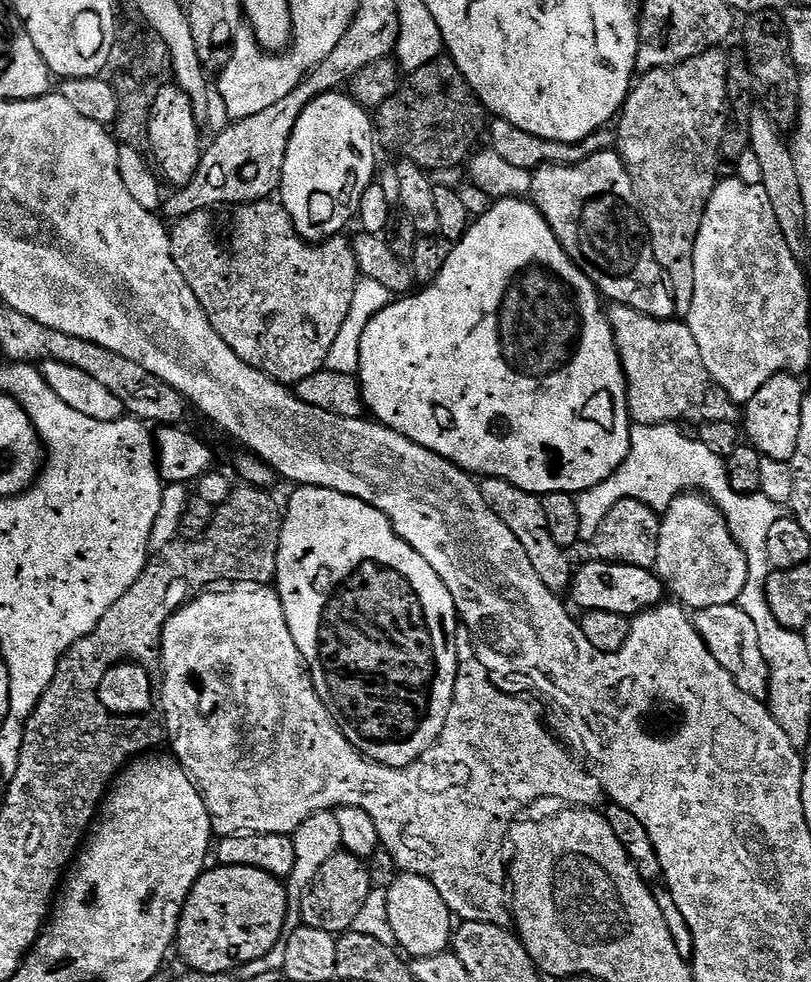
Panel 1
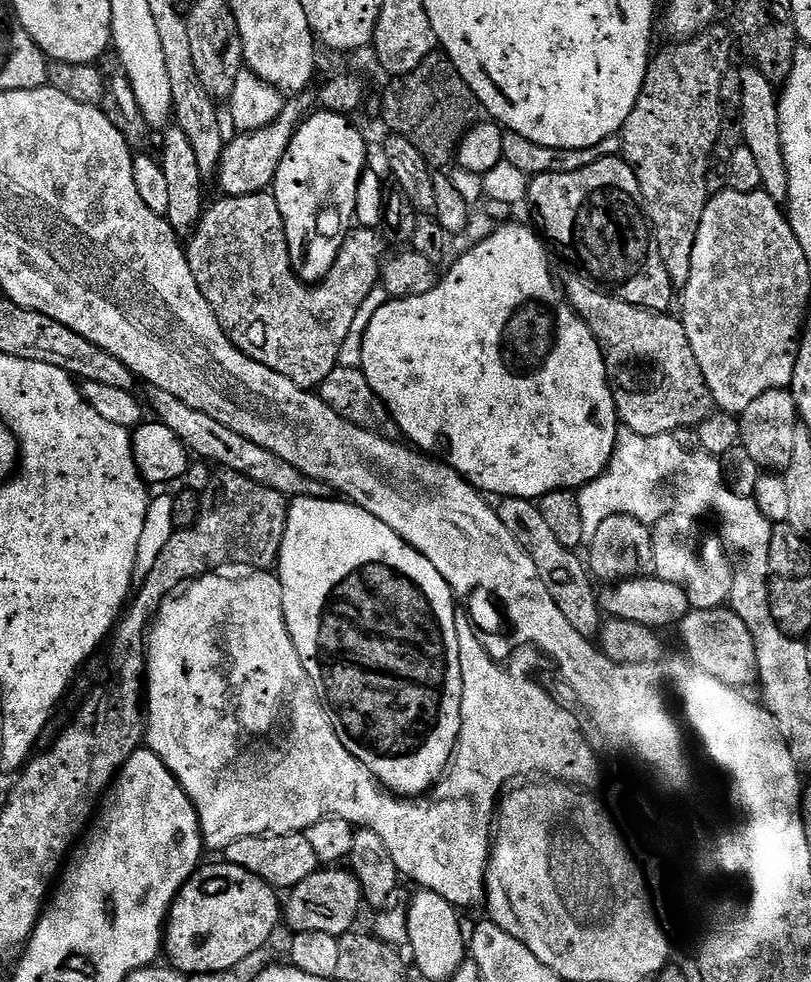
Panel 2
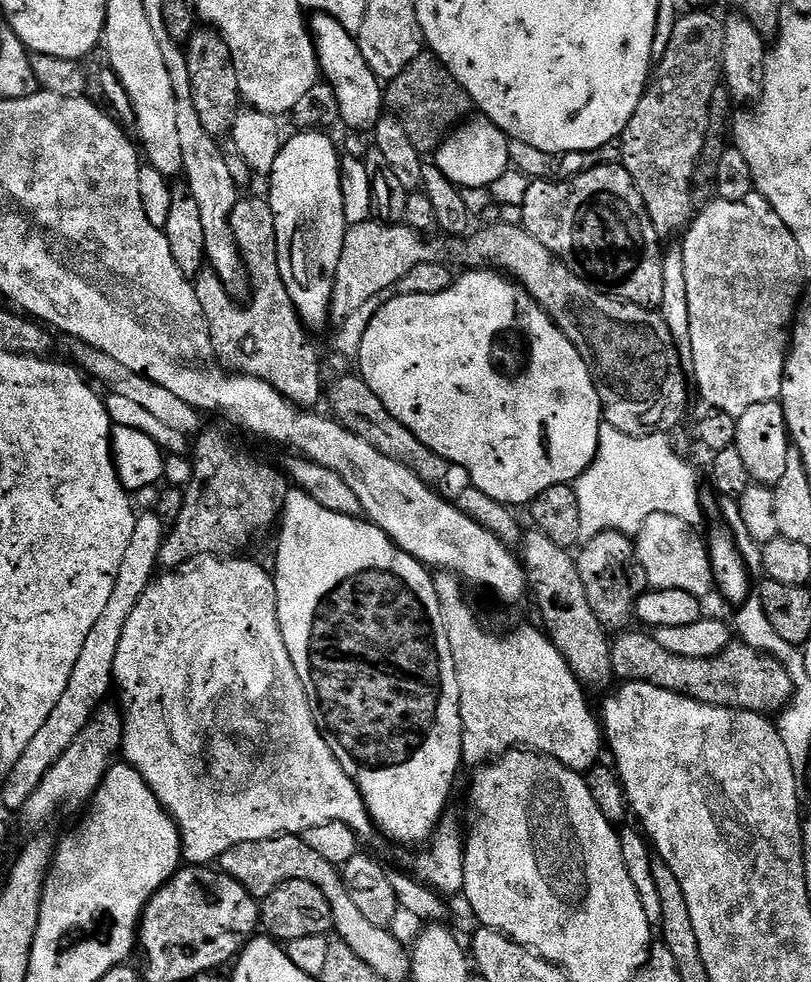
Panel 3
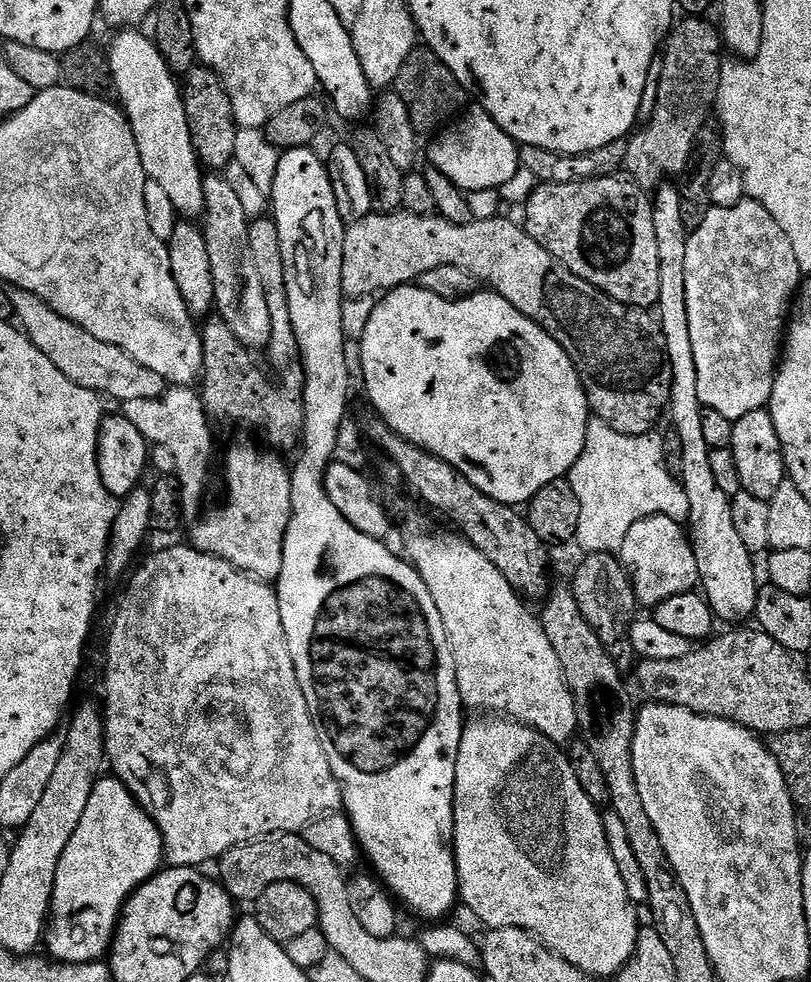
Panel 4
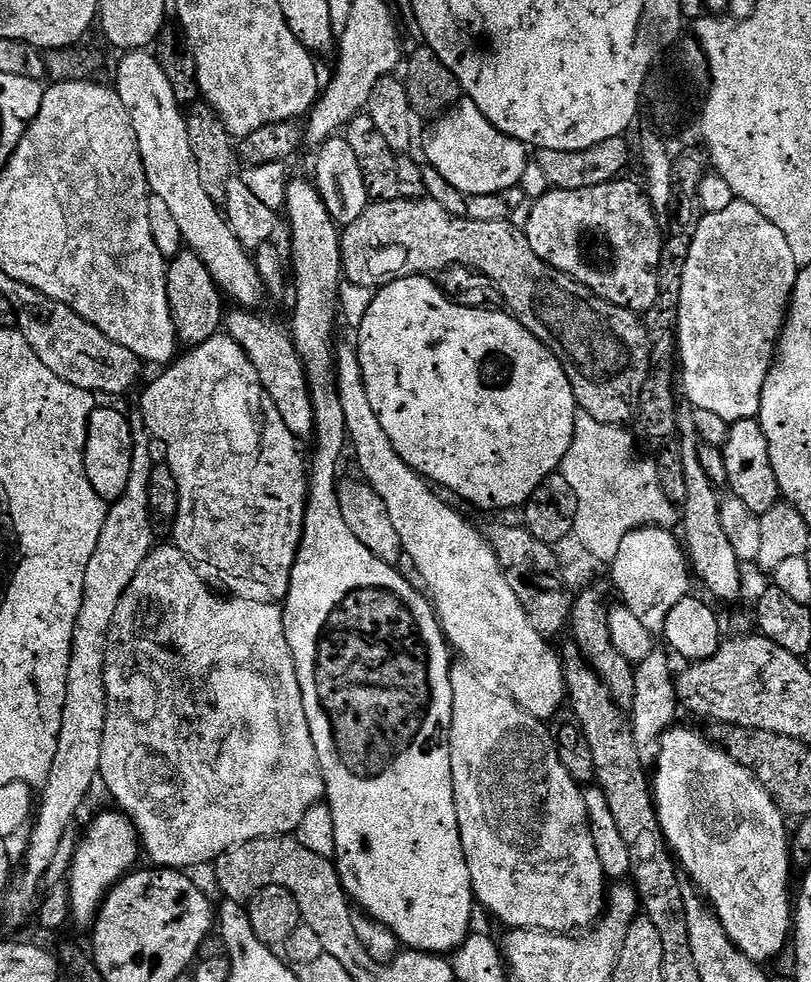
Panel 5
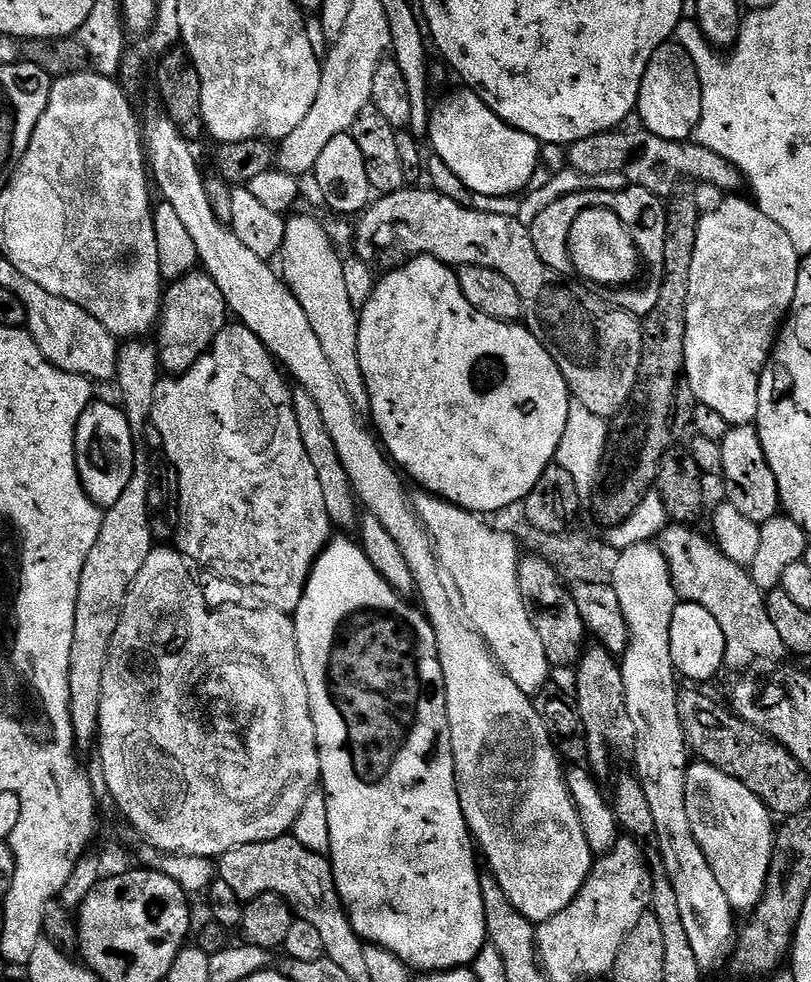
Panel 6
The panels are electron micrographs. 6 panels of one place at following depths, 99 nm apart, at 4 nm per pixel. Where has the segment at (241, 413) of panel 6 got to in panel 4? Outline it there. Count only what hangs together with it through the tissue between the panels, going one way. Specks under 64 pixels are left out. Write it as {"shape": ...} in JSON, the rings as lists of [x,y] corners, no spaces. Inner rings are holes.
{"shape":[[[172,386],[156,400],[138,398],[125,401],[122,415],[138,426],[149,445],[166,446],[171,451],[177,463],[174,476],[179,483],[183,503],[191,506],[203,494],[208,484],[208,467],[212,464],[213,425],[204,413],[200,392],[188,386]],[[240,444],[237,448],[232,448],[228,452],[228,457],[224,460],[224,484],[228,487],[228,501],[221,506],[217,512],[209,514],[205,520],[200,520],[192,528],[191,547],[196,548],[199,552],[205,552],[208,556],[216,556],[220,560],[225,560],[230,566],[234,566],[238,571],[245,573],[257,580],[265,582],[275,582],[280,578],[282,570],[282,554],[284,553],[284,539],[286,538],[286,530],[290,526],[290,518],[292,517],[292,474],[289,465],[284,465],[285,457],[277,454],[272,450],[255,448],[252,444]]]}

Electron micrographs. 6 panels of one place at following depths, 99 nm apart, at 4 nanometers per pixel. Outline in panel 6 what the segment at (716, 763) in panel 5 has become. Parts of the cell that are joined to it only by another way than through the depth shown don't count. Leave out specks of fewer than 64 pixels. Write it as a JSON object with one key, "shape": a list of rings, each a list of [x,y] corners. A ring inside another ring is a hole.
{"shape":[[[692,762],[686,774],[686,814],[690,817],[690,830],[704,851],[706,862],[710,862],[710,870],[714,870],[714,878],[718,878],[718,886],[722,886],[726,898],[730,898],[730,906],[737,913],[751,913],[760,905],[768,881],[774,843],[773,813],[748,787],[738,782],[738,778],[730,778],[730,774],[722,774],[722,770],[709,764]]]}

